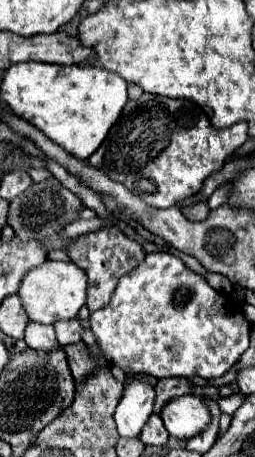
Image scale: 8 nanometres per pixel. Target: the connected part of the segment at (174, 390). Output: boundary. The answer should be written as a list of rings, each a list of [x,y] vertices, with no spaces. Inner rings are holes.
[[[180,377],[160,379],[160,381],[158,381],[158,385],[156,385],[154,413],[158,415],[158,413],[162,411],[162,407],[164,407],[168,401],[172,401],[172,399],[176,399],[176,397],[184,395],[184,393],[190,393],[190,387],[192,387],[192,385],[190,385],[190,381],[180,379]]]

